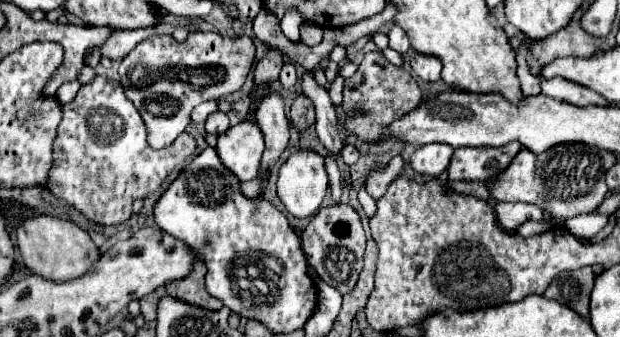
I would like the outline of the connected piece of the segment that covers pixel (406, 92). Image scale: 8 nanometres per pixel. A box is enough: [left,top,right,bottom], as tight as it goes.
[342,52,422,142]

